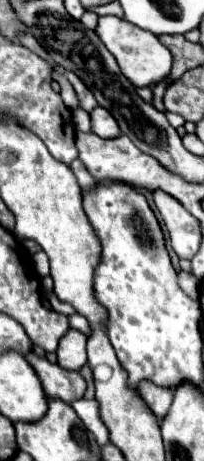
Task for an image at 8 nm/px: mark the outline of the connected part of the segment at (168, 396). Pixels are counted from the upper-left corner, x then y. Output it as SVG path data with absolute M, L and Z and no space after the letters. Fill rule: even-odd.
M141 381L139 383L139 395L145 399L145 403L151 407L151 411L157 415L157 419L161 421L163 415L169 411L169 405L173 401L173 391L169 387L159 387L151 381Z

